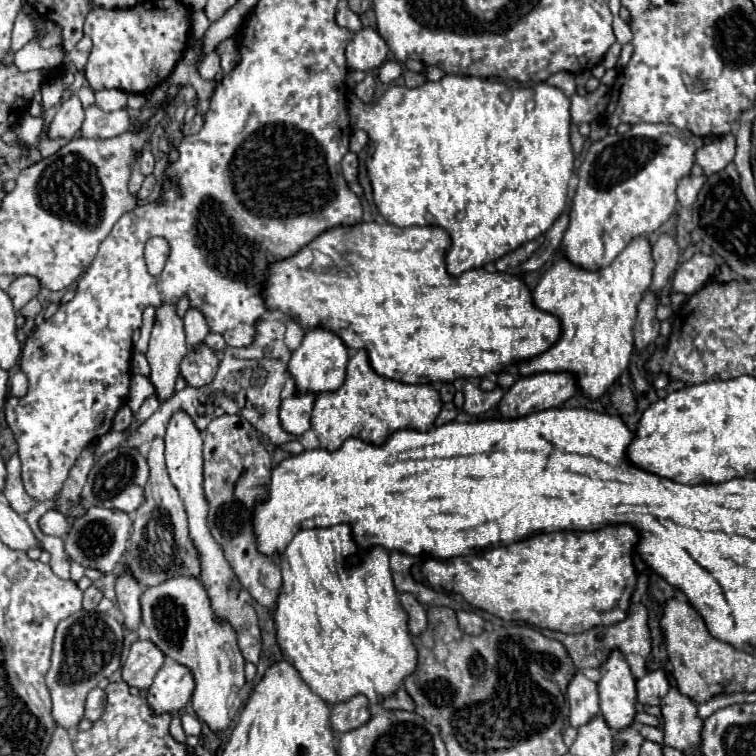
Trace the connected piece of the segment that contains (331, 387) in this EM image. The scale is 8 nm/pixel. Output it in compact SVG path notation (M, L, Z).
M314 328L314 332L306 332L300 348L292 352L288 364L288 374L296 382L296 394L320 394L338 390L346 376L348 356L348 348L338 336L334 336L334 332L326 332L324 328Z

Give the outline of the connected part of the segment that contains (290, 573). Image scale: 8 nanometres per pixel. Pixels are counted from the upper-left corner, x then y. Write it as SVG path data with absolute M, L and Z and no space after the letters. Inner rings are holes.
M338 524L338 526L330 526L330 528L312 528L312 530L300 530L296 532L296 536L292 538L292 542L288 544L288 548L284 550L282 558L280 558L280 568L282 568L282 592L278 596L278 606L276 606L276 614L274 614L274 620L276 620L276 638L278 638L278 644L282 648L282 654L286 660L290 660L296 670L300 672L302 680L308 684L308 688L320 696L324 702L328 704L338 704L338 702L344 702L352 696L358 696L358 694L364 694L370 702L370 708L374 708L376 704L380 704L382 700L386 700L388 696L392 696L398 688L402 688L402 682L406 676L410 676L414 670L416 670L416 664L418 664L418 652L416 652L416 646L412 642L412 636L408 632L408 614L406 610L400 606L400 600L398 600L398 592L394 588L394 582L392 582L392 572L390 572L390 566L388 566L388 552L380 546L376 548L370 548L366 552L358 550L354 538L352 538L352 530L348 524ZM350 554L360 554L360 564L352 566L352 568L346 568L346 558Z

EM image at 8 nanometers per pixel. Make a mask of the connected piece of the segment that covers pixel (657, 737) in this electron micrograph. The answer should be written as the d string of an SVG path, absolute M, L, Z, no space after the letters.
M642 725L640 728L640 733L646 740L650 740L662 745L664 737L662 729L648 725Z

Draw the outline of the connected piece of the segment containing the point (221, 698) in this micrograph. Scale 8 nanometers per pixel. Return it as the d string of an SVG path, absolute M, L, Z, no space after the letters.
M174 576L158 586L144 590L140 598L142 624L150 630L150 640L162 648L162 652L192 670L196 688L192 696L192 706L196 716L208 724L212 732L226 730L238 710L242 708L240 690L244 686L244 660L238 652L236 636L214 620L210 612L210 598L202 588L198 578Z

